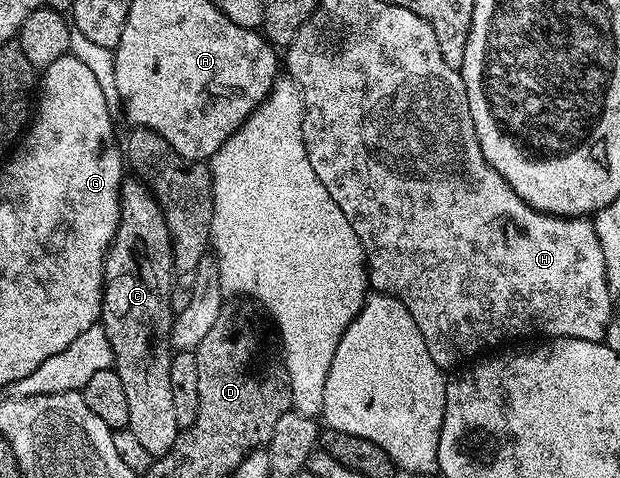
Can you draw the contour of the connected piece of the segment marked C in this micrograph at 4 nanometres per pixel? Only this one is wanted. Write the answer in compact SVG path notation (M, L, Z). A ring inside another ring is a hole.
M130 177L123 182L122 200L120 201L120 221L116 225L116 233L114 239L110 242L110 248L106 254L104 261L104 281L102 282L102 317L100 325L108 333L108 341L112 345L112 353L114 354L114 370L120 377L120 381L124 384L124 394L128 396L128 429L132 433L136 433L138 438L144 445L144 449L148 449L148 453L155 457L161 457L168 453L168 449L172 449L172 445L176 441L180 430L176 421L176 405L172 405L172 381L170 380L170 360L172 358L172 348L170 345L170 326L174 324L176 314L175 308L170 308L170 294L174 291L174 279L176 280L176 272L174 269L174 250L172 249L172 241L168 233L168 225L164 213L160 209L160 205L156 201L154 194L142 184L142 180L137 177Z

